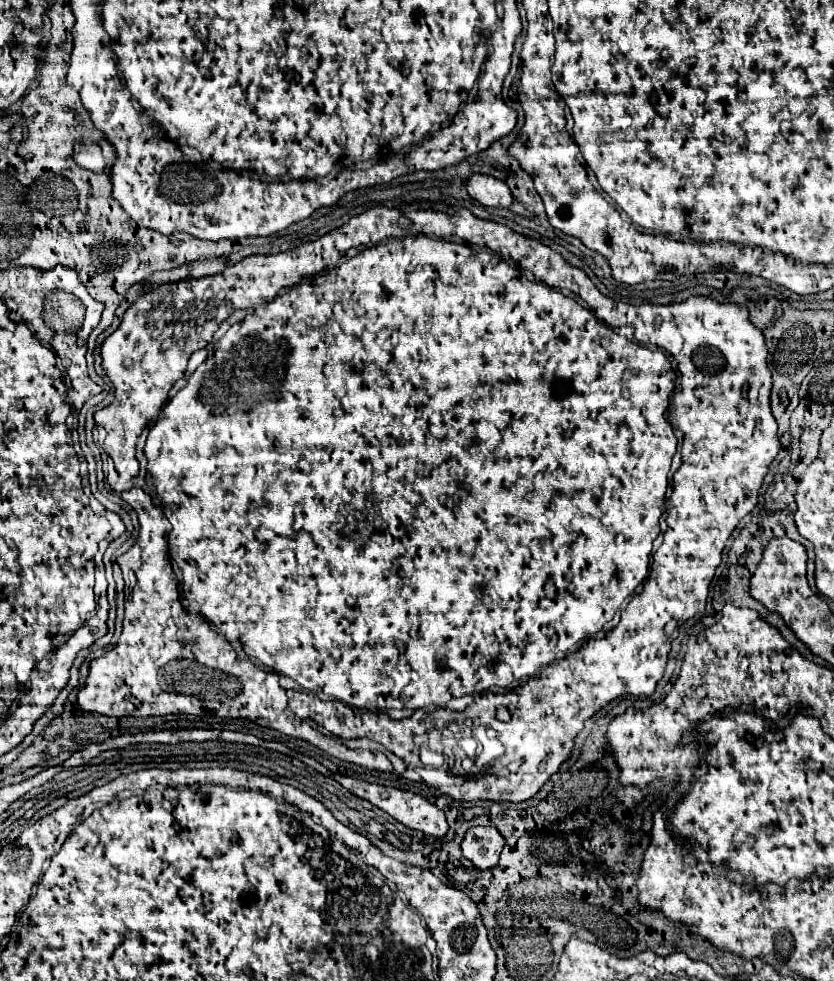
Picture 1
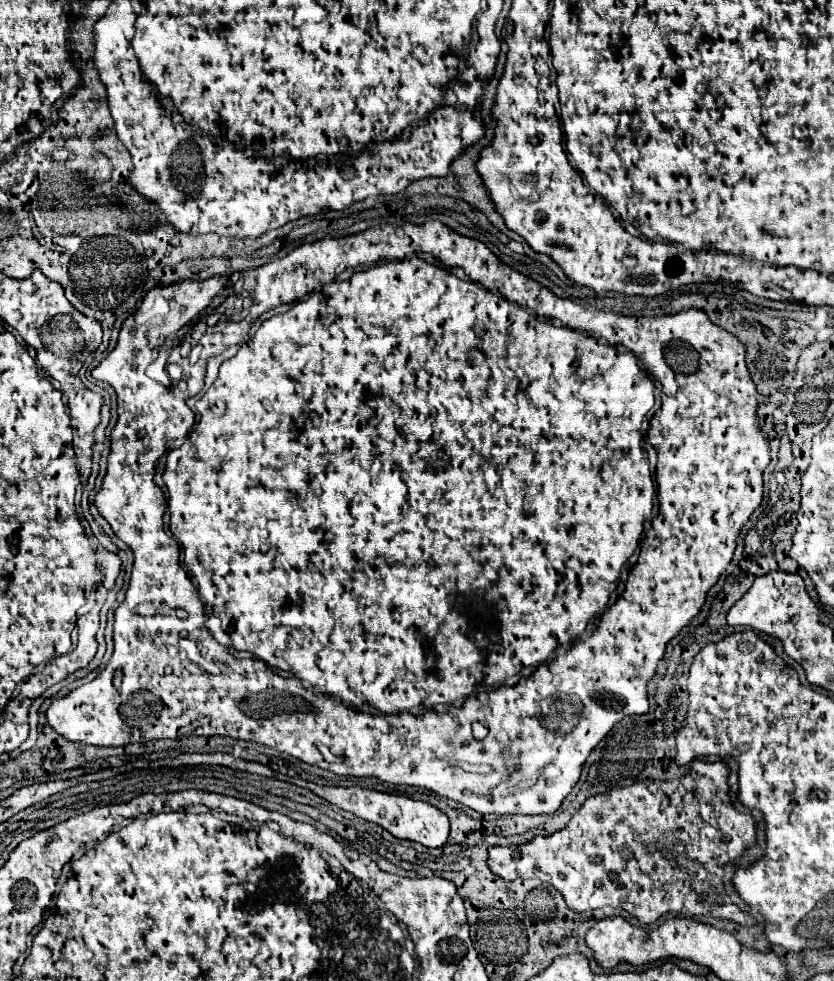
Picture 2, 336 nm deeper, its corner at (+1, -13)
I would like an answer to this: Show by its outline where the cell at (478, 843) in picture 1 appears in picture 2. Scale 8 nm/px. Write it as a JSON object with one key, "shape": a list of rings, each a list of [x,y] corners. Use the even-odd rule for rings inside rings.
{"shape":[[[694,760],[690,766],[688,780],[690,790],[680,788],[682,780],[676,782],[638,782],[626,788],[610,790],[606,794],[590,796],[584,806],[572,816],[564,830],[554,832],[548,838],[536,836],[534,840],[520,846],[490,846],[488,866],[490,870],[504,878],[540,878],[550,882],[566,898],[566,904],[576,912],[588,912],[602,906],[624,908],[630,916],[638,918],[642,924],[654,924],[660,916],[668,912],[678,912],[682,916],[712,916],[728,918],[738,924],[754,924],[754,918],[746,918],[738,906],[728,898],[722,884],[722,868],[732,858],[742,856],[742,850],[756,840],[756,822],[750,814],[740,814],[732,808],[728,798],[728,768],[724,762],[700,762]]]}

